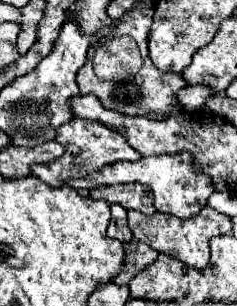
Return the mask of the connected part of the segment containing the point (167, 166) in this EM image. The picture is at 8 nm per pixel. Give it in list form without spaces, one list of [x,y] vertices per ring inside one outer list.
[[[182,151],[178,155],[150,155],[142,157],[138,161],[118,161],[110,167],[104,167],[102,173],[92,175],[84,181],[70,181],[68,185],[74,189],[94,189],[100,185],[116,185],[116,183],[142,183],[148,185],[154,193],[154,207],[160,213],[170,213],[174,217],[194,217],[208,201],[210,193],[214,191],[214,183],[206,179],[206,175],[198,173],[198,167],[194,167],[194,161],[190,159],[190,153]]]

